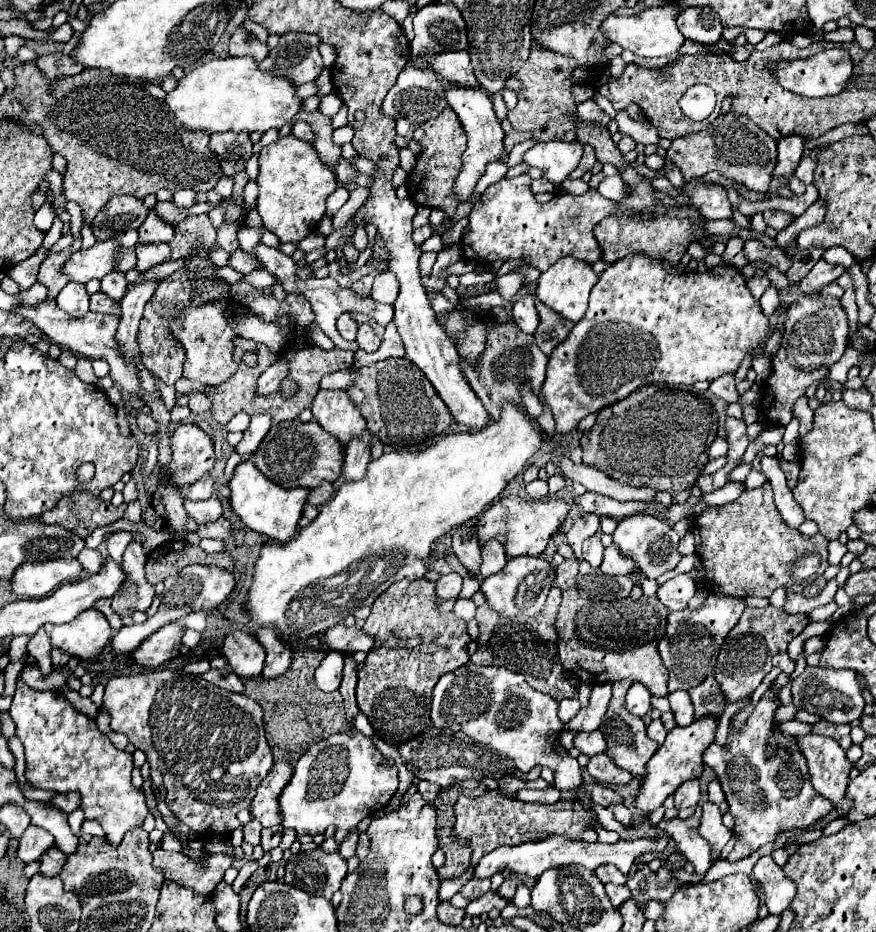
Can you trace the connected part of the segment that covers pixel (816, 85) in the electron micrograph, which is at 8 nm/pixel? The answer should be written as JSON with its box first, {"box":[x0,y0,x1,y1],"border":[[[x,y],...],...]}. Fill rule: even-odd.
{"box":[772,49,852,97],"border":[[[830,49],[808,59],[776,61],[776,65],[772,67],[772,73],[774,69],[776,69],[778,83],[784,89],[802,97],[826,97],[826,95],[838,95],[846,87],[846,83],[852,77],[852,59],[846,49]]]}

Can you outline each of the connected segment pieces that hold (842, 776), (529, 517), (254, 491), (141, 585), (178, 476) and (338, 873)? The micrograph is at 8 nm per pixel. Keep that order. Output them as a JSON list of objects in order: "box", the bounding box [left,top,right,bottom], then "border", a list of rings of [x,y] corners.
[{"box":[796,735,852,809],"border":[[[802,735],[796,741],[798,751],[808,761],[812,785],[818,793],[834,803],[836,809],[848,809],[844,793],[848,787],[848,773],[852,763],[834,739],[822,735]]]},{"box":[476,497,568,559],"border":[[[518,497],[502,499],[482,513],[478,527],[476,527],[478,541],[480,545],[486,545],[488,541],[502,543],[510,559],[518,555],[538,557],[540,553],[544,553],[548,539],[558,531],[566,515],[568,515],[568,505],[562,499],[550,499],[550,501],[522,501]]]},{"box":[230,461,306,541],"border":[[[244,461],[234,469],[234,477],[230,479],[230,505],[234,513],[242,519],[242,523],[262,535],[268,535],[278,541],[290,541],[298,529],[298,519],[302,515],[302,507],[306,503],[306,489],[282,489],[276,483],[268,481],[252,461]]]},{"box":[112,541,154,615],"border":[[[132,541],[124,553],[122,571],[124,571],[124,583],[118,587],[118,591],[112,595],[112,609],[120,615],[132,615],[134,611],[146,611],[152,605],[154,597],[154,585],[146,581],[144,565],[146,565],[146,553],[142,549],[142,543]]]},{"box":[160,423,214,487],"border":[[[182,423],[170,437],[172,461],[160,469],[160,477],[176,487],[186,487],[208,475],[214,467],[214,441],[198,425]]]},{"box":[284,847,346,901],"border":[[[318,847],[314,851],[300,851],[298,855],[292,855],[286,863],[284,881],[310,895],[320,895],[330,901],[332,893],[340,889],[344,877],[346,861],[340,853],[326,853]]]}]

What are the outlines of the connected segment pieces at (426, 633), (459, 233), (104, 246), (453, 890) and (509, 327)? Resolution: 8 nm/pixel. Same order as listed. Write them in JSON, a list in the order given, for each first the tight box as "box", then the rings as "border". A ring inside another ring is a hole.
[{"box":[358,579,470,745],"border":[[[402,579],[392,583],[376,597],[362,631],[374,637],[374,647],[368,651],[364,667],[358,671],[358,707],[370,719],[378,735],[396,745],[396,741],[406,741],[424,729],[430,719],[428,705],[432,685],[470,659],[470,635],[462,619],[452,611],[440,611],[434,583],[426,579]]]},{"box":[442,217,470,249],"border":[[[462,217],[460,221],[456,221],[456,225],[454,225],[450,231],[446,231],[446,233],[442,235],[444,249],[450,249],[452,245],[458,245],[468,231],[470,231],[470,227],[468,227],[468,217]]]},{"box":[62,239,120,283],"border":[[[116,239],[96,243],[90,249],[80,249],[70,255],[62,271],[76,281],[76,283],[88,283],[90,279],[102,279],[110,271],[116,269],[118,257],[120,257],[120,243]]]},{"box":[438,866,476,901],"border":[[[470,866],[466,874],[462,875],[458,879],[446,879],[440,882],[440,887],[438,889],[438,899],[440,901],[448,901],[448,899],[452,899],[458,891],[460,891],[460,887],[462,887],[462,883],[466,883],[470,879],[472,879],[472,871],[476,866]]]},{"box":[460,321,548,421],"border":[[[488,321],[486,327],[488,327],[486,329],[488,339],[486,339],[484,353],[478,357],[476,363],[468,363],[464,357],[460,357],[462,373],[494,421],[500,419],[500,411],[504,403],[514,403],[526,413],[526,407],[520,395],[520,387],[530,385],[530,391],[534,395],[540,393],[544,377],[546,377],[548,355],[540,351],[534,335],[520,331],[520,327],[514,321],[508,321],[508,323]]]}]

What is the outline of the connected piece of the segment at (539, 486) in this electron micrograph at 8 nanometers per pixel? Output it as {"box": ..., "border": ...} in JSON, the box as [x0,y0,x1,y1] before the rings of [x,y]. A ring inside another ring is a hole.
{"box":[526,479,548,499],"border":[[[536,479],[530,485],[526,485],[526,493],[530,495],[530,499],[542,499],[548,493],[548,483],[542,479]]]}

